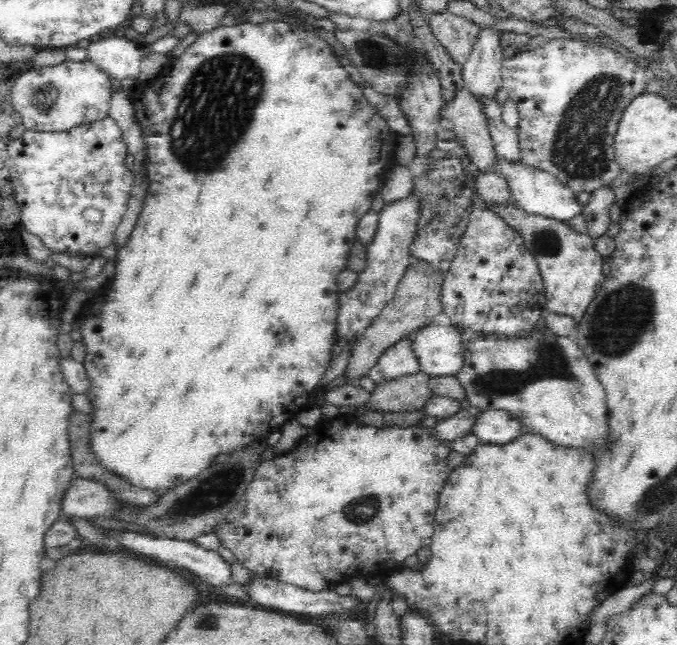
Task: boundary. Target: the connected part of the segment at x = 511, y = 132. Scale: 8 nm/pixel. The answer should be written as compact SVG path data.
M495 97L479 100L490 117L491 139L498 159L506 163L523 163L517 131L502 120L502 104Z

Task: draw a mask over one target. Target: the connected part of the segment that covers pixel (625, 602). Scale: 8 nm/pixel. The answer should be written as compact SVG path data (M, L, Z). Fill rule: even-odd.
M654 575L653 577L645 578L642 584L638 584L638 586L622 587L618 592L612 594L610 598L604 600L599 607L595 608L595 615L591 616L591 624L607 623L610 616L628 610L632 603L640 600L652 590L657 578L658 576Z

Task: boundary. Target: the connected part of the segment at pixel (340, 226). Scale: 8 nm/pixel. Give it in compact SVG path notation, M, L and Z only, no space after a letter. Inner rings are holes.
M276 20L263 23L244 21L231 26L222 25L215 30L198 35L195 41L184 50L184 53L172 62L168 76L156 77L154 82L152 82L152 79L150 79L150 82L146 81L145 84L141 82L130 92L136 122L142 129L142 136L147 148L146 176L149 180L148 190L136 228L134 228L128 242L124 244L124 247L119 248L115 255L116 274L114 274L112 285L106 286L104 292L108 304L104 304L102 310L104 310L106 318L96 318L94 324L86 324L86 318L84 318L82 334L79 337L84 340L83 344L86 348L86 359L82 363L91 380L91 387L86 395L94 407L91 426L92 448L94 448L95 455L99 457L99 460L102 460L104 465L107 465L107 468L111 468L114 472L118 472L120 476L124 476L124 479L132 482L132 485L152 489L173 489L175 486L188 482L193 476L200 474L202 470L210 468L218 454L228 454L228 452L232 452L240 446L255 442L256 438L260 438L260 436L270 434L272 430L281 429L286 422L295 419L299 412L311 405L316 390L320 388L318 382L322 380L324 372L330 366L332 348L338 344L336 328L338 328L337 316L340 306L340 292L337 284L340 272L344 272L348 268L348 252L357 241L356 228L358 222L370 212L374 196L380 192L385 174L392 166L395 166L393 152L399 134L390 130L384 118L378 114L378 110L368 102L362 91L364 84L350 80L350 74L340 65L340 58L334 53L336 48L341 51L337 43L325 31L323 35L318 36L312 30L308 30L304 24L287 24Z

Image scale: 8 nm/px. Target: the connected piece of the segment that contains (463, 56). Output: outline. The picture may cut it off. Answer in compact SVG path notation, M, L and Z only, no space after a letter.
M434 13L429 20L431 31L456 64L463 65L477 42L481 26L462 14Z

